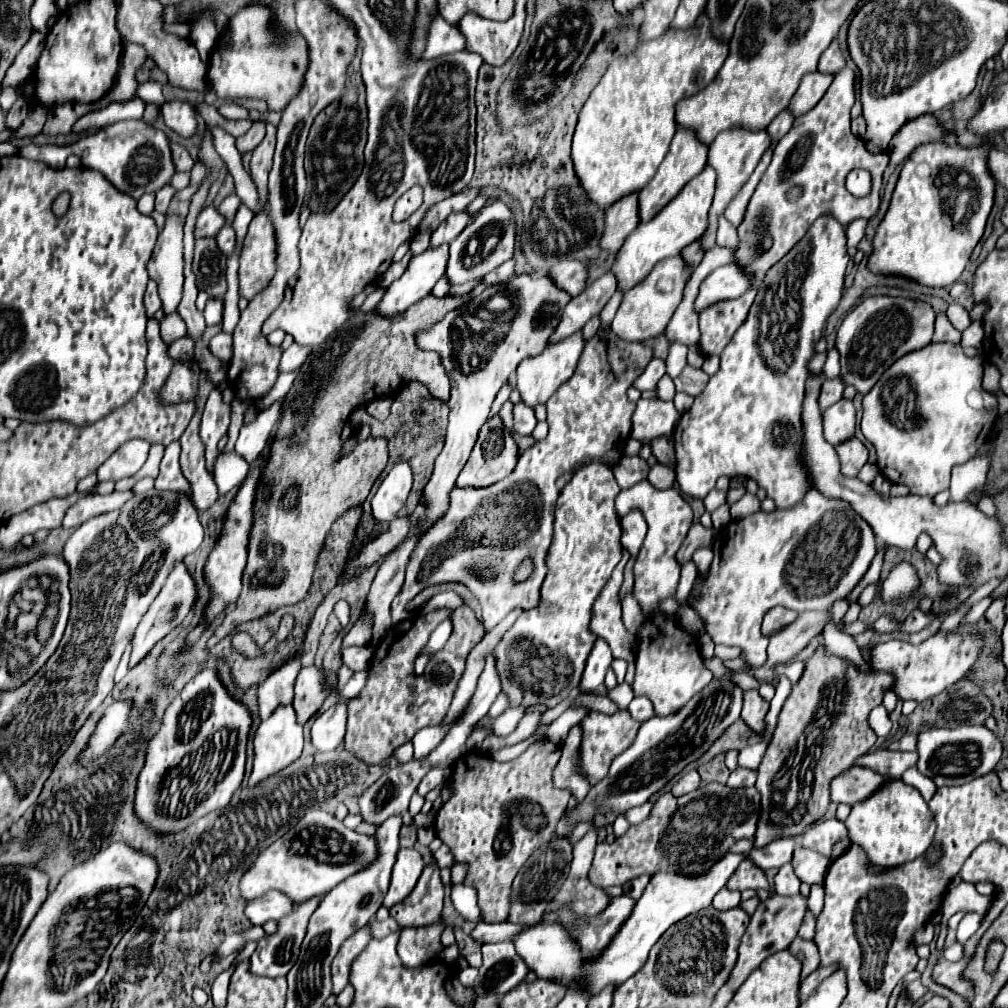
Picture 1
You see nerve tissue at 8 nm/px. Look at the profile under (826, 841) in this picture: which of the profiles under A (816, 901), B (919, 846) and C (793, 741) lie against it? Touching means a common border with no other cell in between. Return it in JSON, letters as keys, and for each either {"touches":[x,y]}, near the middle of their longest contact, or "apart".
{"A":"apart","B":{"touches":[846,828]},"C":{"touches":[807,827]}}

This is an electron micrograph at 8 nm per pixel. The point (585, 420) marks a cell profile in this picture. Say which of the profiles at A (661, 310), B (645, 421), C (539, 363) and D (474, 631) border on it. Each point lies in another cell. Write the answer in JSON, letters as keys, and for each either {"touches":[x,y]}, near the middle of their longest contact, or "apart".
{"A":{"touches":[625,340]},"B":{"touches":[630,420]},"C":{"touches":[571,375]},"D":{"touches":[402,620]}}

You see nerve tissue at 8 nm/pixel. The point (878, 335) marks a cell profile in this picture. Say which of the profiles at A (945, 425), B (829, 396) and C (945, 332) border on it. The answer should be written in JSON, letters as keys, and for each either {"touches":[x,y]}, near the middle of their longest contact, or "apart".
{"A":{"touches":[893,363]},"B":{"touches":[841,380]},"C":{"touches":[934,327]}}

